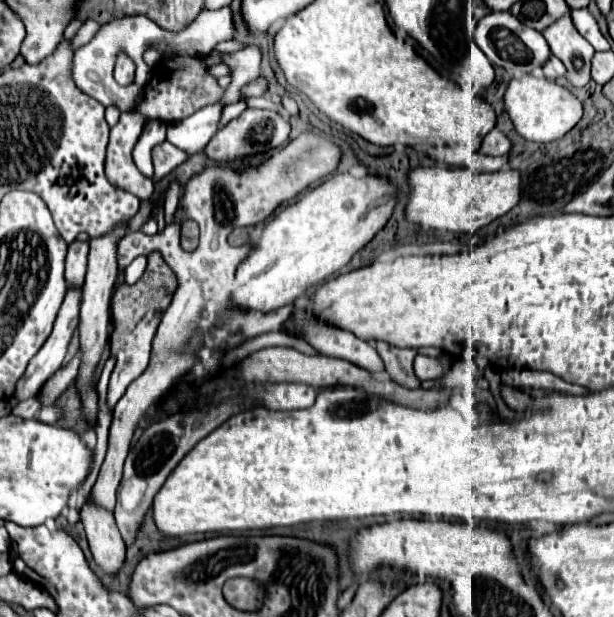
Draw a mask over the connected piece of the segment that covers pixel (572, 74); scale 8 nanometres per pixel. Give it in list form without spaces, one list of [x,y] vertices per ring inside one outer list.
[[[565,16],[565,20],[559,20],[557,24],[551,24],[543,32],[543,36],[551,48],[551,54],[565,64],[567,82],[573,88],[587,86],[587,82],[591,80],[589,68],[591,68],[591,56],[595,54],[595,50],[573,28],[573,22],[569,20],[569,16]]]

